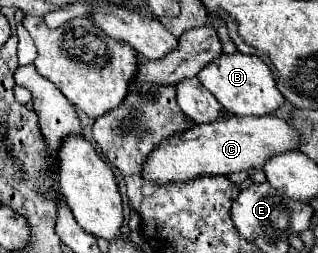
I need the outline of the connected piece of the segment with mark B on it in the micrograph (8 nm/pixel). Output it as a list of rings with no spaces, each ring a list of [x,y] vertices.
[[[240,51],[232,55],[218,55],[212,63],[204,65],[204,69],[198,73],[200,83],[222,103],[226,111],[232,115],[244,117],[244,115],[270,115],[274,109],[278,109],[284,103],[282,93],[274,85],[270,67],[254,55],[244,55]]]

